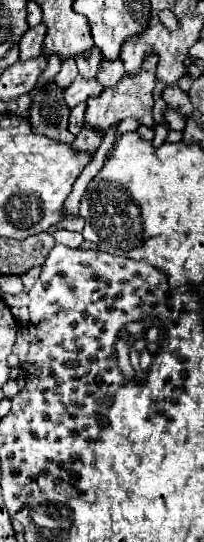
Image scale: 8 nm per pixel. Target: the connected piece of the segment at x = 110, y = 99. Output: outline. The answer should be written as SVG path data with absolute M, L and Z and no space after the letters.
M148 57L142 65L142 71L136 77L124 75L122 81L114 89L102 91L98 97L90 97L86 101L88 107L86 107L86 115L84 115L84 127L100 131L102 135L106 135L114 125L118 125L124 119L136 119L140 125L152 127L154 125L152 91L156 85L156 63L158 63L158 57Z

